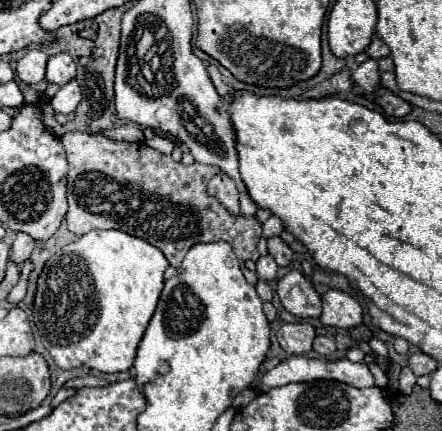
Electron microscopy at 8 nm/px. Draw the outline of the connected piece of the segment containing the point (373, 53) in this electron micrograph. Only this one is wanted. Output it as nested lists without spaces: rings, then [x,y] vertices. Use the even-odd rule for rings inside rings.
[[[373,36],[371,44],[369,44],[369,48],[367,48],[367,54],[369,54],[373,60],[381,60],[381,58],[389,56],[389,48],[385,46],[383,40],[379,40],[377,36]]]

